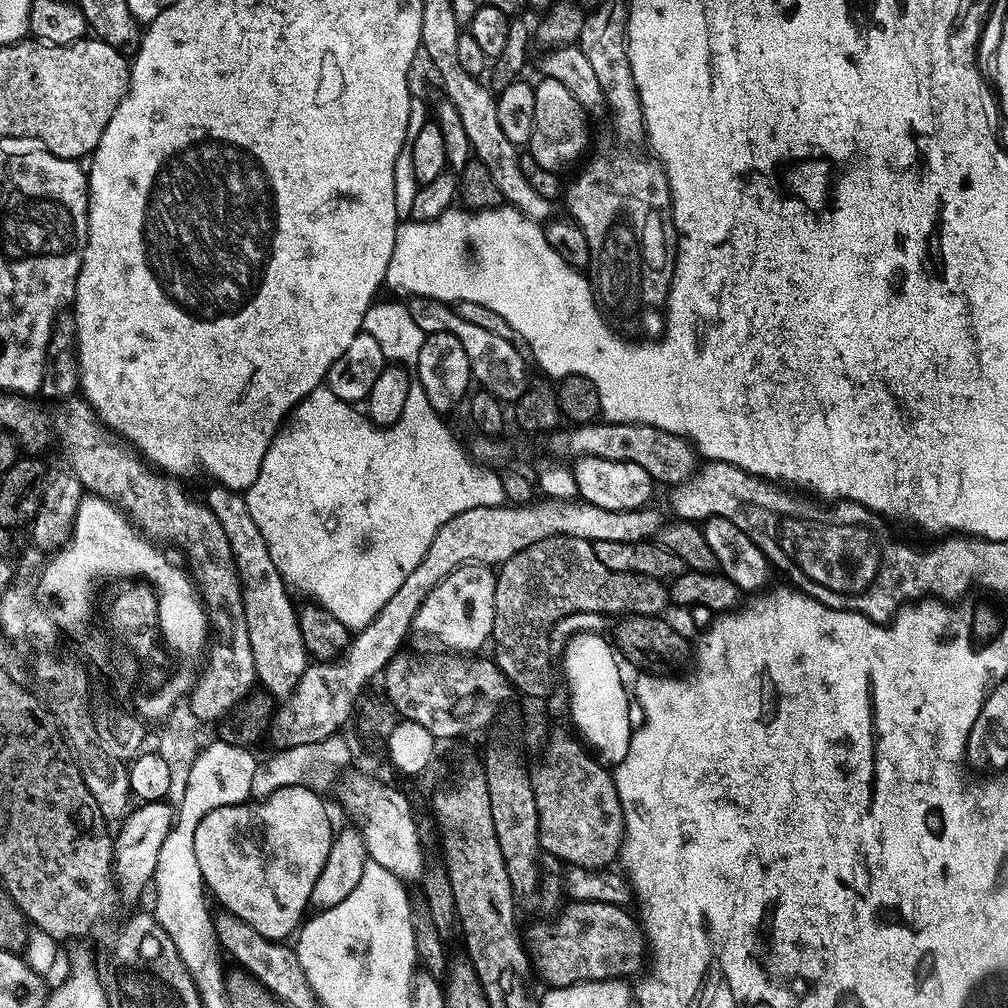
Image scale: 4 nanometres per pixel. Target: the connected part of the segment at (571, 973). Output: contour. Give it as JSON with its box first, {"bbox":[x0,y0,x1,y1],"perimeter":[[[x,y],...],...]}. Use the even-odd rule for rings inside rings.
{"bbox":[526,900,646,988],"perimeter":[[[572,900],[551,918],[544,918],[548,920],[530,925],[528,936],[526,932],[526,947],[535,975],[539,979],[541,976],[548,988],[565,988],[571,984],[580,984],[583,980],[615,980],[631,977],[631,972],[639,973],[640,963],[646,960],[646,941],[637,917],[633,913],[631,916],[628,910],[619,904]]]}

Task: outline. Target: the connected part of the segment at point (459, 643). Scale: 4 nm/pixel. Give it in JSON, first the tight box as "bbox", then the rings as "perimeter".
{"bbox":[415,562,497,653],"perimeter":[[[479,562],[460,564],[441,580],[422,602],[416,615],[415,627],[437,636],[444,644],[460,652],[475,653],[490,640],[495,624],[495,584],[497,573],[489,565]]]}

